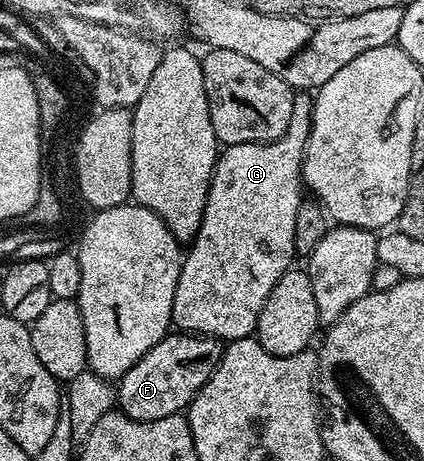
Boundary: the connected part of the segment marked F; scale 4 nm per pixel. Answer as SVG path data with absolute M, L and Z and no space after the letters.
M178 331L177 336L173 335L166 334L155 346L151 346L151 350L147 350L147 354L143 354L143 358L139 358L139 362L135 362L135 366L131 366L131 370L127 370L127 374L123 374L116 385L115 400L119 405L119 411L127 418L151 422L184 413L189 403L196 398L199 389L207 382L207 378L211 378L215 366L221 360L222 341L211 336L182 331Z

